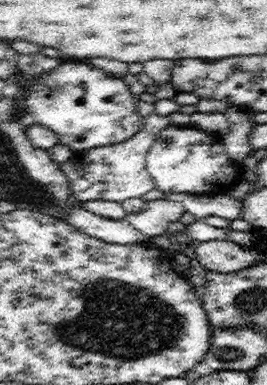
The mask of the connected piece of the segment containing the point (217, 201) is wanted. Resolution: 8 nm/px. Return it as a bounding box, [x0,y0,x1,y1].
[166,192,243,220]

